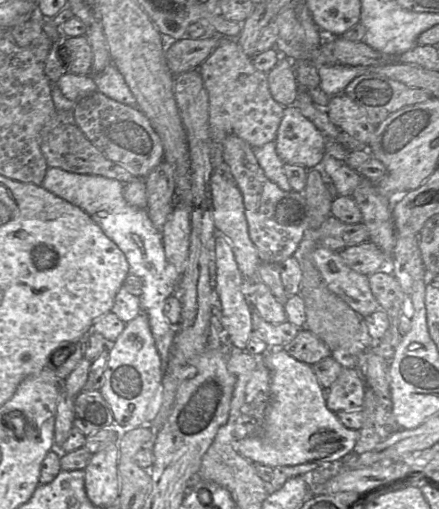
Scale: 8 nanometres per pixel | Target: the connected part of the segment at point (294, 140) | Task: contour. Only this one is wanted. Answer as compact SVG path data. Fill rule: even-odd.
M284 107L278 126L275 147L283 163L312 169L326 154L327 138L298 108Z

